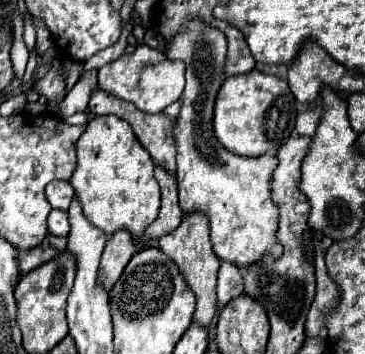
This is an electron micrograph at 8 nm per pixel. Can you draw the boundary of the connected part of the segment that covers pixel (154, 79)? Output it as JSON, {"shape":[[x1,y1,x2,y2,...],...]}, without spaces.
{"shape":[[138,44,132,54,122,54,118,60,98,70,98,86,126,102,132,102,138,110,148,114,160,114,166,106,176,102,184,90,184,62,170,60,164,52]]}

